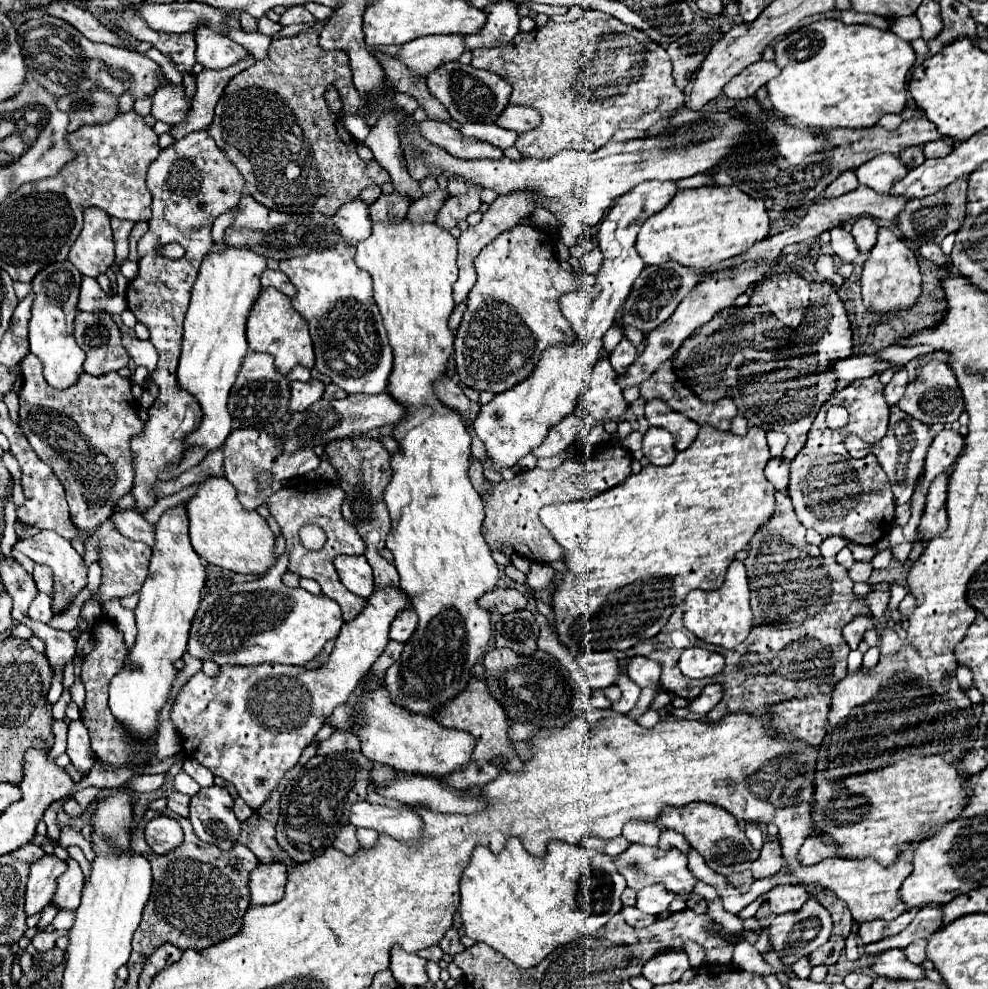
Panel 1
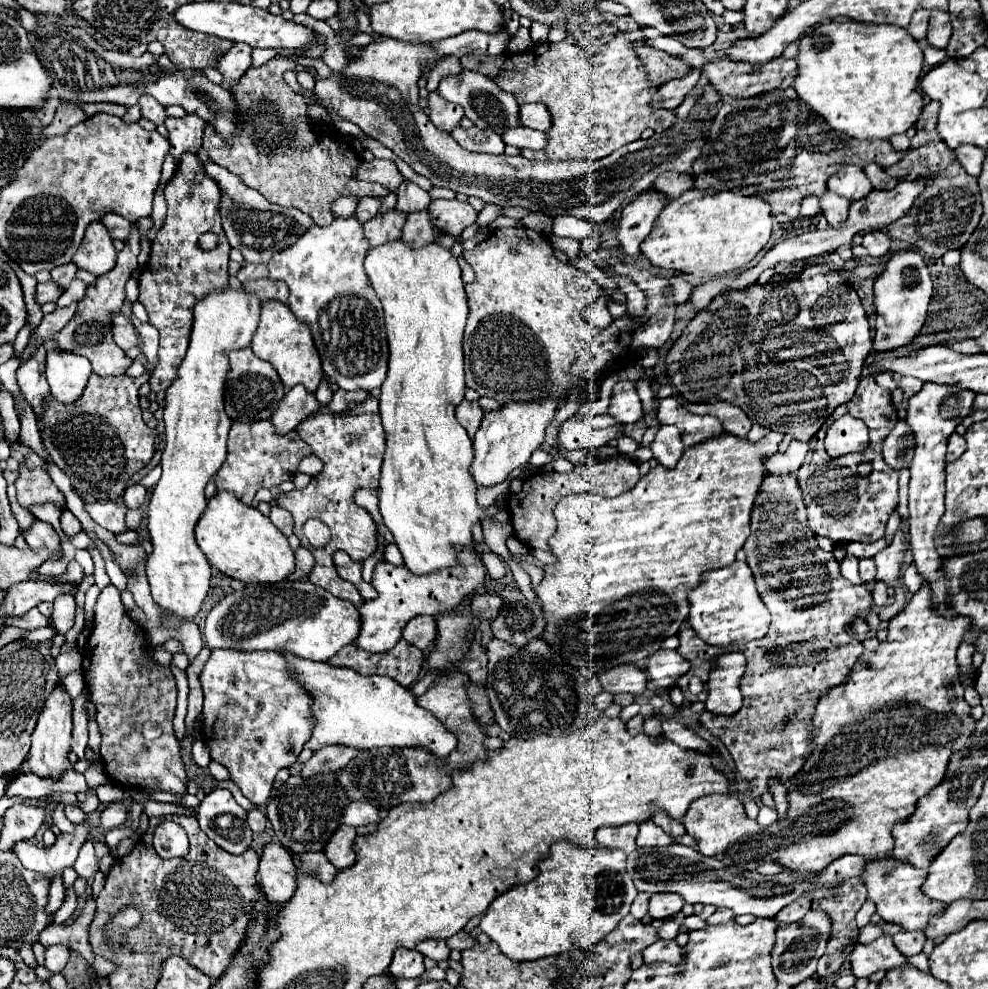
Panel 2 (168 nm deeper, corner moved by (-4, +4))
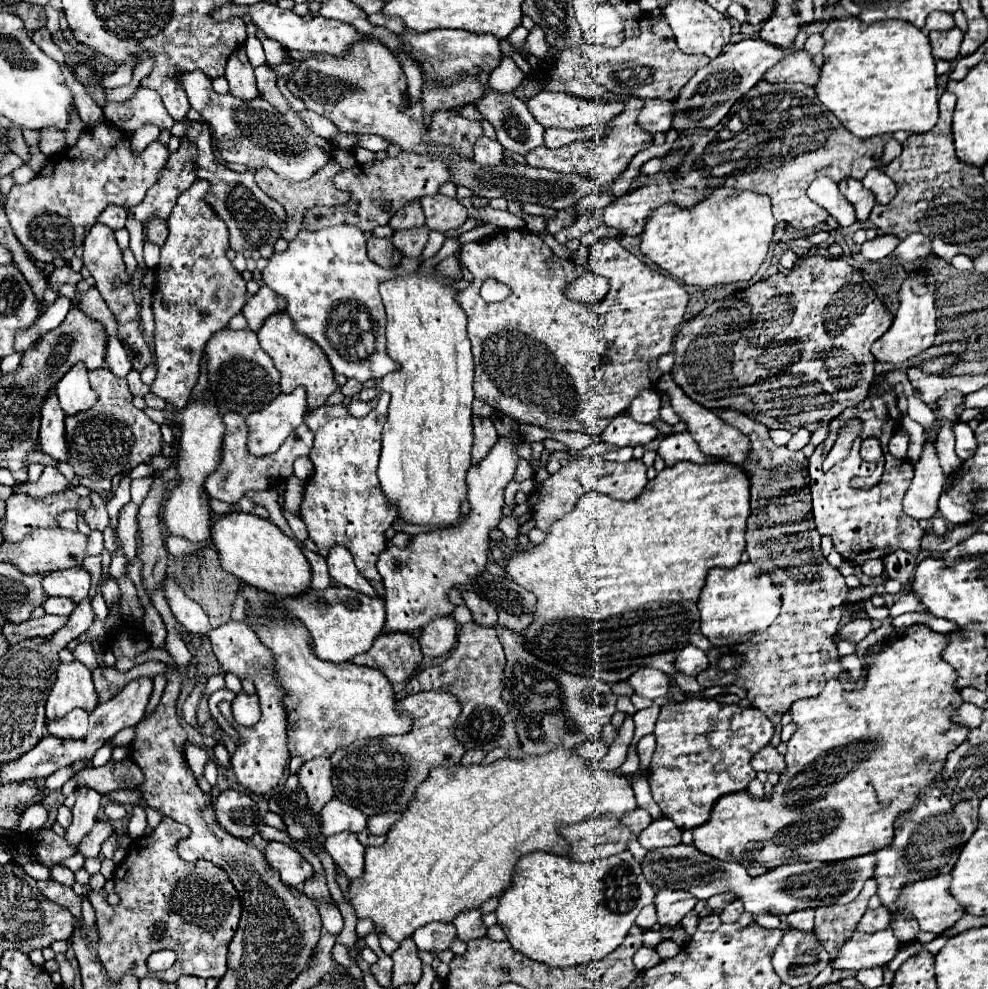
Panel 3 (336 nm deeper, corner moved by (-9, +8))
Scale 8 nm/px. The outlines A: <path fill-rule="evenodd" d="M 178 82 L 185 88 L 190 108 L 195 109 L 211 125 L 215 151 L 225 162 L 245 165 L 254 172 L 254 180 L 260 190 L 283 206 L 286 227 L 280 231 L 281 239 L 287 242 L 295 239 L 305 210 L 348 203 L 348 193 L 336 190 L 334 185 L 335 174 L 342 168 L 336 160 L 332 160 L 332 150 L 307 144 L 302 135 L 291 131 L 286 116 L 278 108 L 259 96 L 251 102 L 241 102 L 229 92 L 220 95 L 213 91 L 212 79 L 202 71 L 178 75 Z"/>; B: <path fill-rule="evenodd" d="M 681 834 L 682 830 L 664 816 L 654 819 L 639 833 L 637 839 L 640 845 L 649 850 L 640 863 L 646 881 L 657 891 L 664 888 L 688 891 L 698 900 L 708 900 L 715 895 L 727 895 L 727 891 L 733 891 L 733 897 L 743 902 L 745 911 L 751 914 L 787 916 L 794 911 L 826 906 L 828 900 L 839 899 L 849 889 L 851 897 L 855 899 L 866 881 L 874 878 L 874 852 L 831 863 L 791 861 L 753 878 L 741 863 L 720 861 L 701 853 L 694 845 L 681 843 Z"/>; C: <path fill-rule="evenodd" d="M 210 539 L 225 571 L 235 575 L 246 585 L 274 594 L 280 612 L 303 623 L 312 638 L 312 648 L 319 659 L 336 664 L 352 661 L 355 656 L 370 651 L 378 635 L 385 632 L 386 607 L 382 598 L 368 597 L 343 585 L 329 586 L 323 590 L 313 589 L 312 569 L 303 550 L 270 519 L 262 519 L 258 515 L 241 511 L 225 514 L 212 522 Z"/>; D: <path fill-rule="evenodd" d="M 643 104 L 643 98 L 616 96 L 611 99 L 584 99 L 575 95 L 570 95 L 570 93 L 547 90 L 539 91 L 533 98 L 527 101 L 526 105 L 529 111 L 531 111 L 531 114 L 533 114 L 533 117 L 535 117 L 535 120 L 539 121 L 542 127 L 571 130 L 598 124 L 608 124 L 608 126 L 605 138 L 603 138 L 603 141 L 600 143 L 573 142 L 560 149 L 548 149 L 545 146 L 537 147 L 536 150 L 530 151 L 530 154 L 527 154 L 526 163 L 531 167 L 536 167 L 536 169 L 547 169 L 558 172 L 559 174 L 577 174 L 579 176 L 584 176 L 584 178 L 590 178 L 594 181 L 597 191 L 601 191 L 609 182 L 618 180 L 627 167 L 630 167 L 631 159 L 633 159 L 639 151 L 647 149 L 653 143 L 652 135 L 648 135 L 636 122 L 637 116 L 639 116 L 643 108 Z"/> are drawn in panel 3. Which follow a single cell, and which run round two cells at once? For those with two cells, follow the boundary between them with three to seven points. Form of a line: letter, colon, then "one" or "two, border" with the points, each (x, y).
A: two, border (332, 160), (309, 178), (300, 181), (281, 178), (266, 166), (254, 172)
B: two, border (680, 843), (664, 846), (649, 850)
C: two, border (311, 588), (295, 596), (289, 595), (276, 598)
D: two, border (625, 97), (625, 108), (608, 123)

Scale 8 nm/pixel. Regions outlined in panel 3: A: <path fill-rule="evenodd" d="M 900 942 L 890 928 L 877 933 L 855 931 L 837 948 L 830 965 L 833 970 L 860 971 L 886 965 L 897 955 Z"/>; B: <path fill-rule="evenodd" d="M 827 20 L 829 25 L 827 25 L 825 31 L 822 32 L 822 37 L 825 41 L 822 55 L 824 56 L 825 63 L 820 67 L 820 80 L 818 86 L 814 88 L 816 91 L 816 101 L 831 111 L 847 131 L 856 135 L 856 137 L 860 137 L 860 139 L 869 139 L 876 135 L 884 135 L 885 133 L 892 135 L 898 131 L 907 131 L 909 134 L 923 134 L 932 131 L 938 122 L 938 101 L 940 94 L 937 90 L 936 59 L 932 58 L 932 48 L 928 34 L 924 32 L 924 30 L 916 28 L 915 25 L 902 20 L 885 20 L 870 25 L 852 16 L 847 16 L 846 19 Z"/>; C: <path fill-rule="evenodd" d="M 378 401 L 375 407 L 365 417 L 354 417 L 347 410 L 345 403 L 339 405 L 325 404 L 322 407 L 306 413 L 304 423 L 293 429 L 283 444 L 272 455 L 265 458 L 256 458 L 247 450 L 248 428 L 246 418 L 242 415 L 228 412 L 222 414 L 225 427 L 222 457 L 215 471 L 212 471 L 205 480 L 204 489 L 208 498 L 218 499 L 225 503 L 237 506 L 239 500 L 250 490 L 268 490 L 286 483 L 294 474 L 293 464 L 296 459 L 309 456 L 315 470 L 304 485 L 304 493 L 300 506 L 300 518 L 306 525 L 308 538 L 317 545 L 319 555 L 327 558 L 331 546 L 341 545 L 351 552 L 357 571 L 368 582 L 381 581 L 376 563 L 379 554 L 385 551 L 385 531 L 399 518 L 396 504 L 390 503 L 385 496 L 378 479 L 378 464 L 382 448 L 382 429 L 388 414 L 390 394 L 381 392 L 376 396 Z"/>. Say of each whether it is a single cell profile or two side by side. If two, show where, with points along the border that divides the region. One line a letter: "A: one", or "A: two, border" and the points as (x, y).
A: one
B: one
C: two, border (304, 421), (313, 435), (313, 442), (308, 455)

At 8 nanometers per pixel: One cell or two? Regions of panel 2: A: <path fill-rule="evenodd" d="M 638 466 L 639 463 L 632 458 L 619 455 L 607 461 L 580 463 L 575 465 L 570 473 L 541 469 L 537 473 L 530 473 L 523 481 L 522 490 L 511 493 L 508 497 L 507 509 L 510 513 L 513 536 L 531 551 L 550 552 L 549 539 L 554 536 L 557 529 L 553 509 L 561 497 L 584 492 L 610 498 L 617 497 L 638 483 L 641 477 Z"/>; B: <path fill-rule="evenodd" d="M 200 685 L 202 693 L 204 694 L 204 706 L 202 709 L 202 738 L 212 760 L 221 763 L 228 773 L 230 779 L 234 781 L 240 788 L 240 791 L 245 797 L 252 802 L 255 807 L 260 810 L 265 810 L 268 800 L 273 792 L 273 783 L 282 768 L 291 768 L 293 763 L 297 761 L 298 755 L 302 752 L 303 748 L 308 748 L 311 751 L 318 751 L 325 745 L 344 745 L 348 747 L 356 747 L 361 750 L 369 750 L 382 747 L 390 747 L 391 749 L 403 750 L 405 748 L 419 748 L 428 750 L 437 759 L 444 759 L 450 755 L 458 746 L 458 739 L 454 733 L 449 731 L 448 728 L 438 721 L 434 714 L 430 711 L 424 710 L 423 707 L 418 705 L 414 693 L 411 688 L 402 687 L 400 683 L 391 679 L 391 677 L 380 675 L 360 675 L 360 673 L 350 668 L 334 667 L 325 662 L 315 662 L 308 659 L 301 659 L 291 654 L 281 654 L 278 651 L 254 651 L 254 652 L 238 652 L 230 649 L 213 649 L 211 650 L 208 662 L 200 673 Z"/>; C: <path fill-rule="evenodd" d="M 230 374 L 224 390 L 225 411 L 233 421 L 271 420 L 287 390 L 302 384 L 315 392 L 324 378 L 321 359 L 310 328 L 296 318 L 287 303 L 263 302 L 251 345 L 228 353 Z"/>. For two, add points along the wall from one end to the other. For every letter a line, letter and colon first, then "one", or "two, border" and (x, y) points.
A: one
B: two, border (284, 654), (292, 675), (313, 699), (310, 711), (314, 724), (304, 744), (305, 747)
C: two, border (249, 345), (257, 356), (266, 360), (273, 367), (281, 383), (287, 389)

